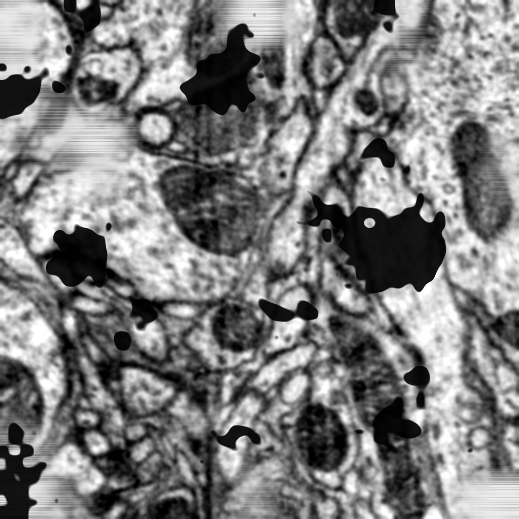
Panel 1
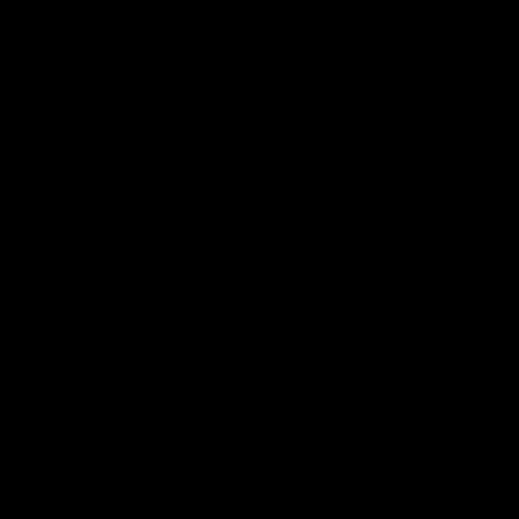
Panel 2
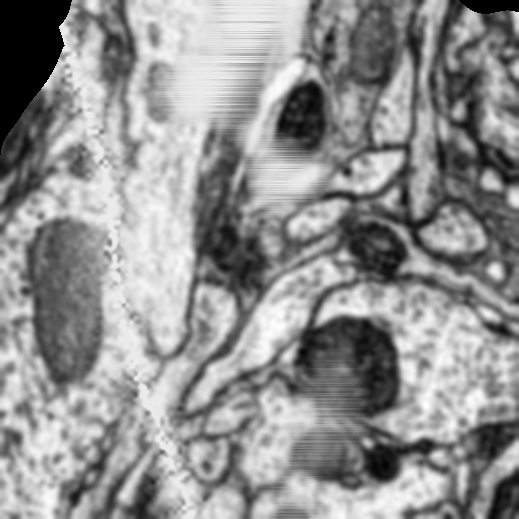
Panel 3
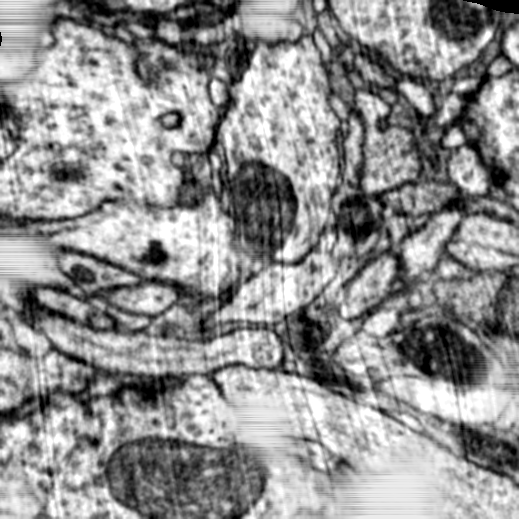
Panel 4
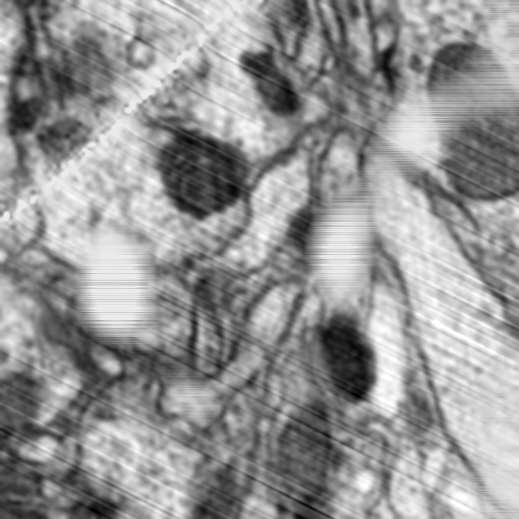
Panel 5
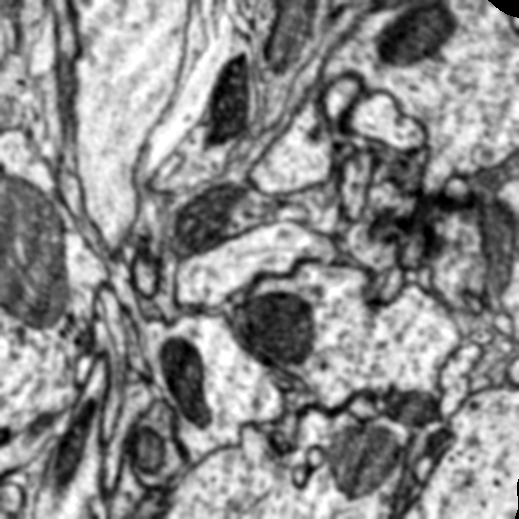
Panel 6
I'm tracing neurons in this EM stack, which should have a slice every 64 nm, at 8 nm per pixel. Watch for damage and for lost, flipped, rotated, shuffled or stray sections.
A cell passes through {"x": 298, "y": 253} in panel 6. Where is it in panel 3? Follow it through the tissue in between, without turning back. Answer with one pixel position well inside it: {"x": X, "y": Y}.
{"x": 283, "y": 313}

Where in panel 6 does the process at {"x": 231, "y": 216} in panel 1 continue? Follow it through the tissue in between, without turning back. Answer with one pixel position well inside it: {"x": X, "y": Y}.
{"x": 314, "y": 324}

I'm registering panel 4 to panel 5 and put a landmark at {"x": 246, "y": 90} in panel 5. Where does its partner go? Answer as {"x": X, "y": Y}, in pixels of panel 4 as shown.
{"x": 185, "y": 247}

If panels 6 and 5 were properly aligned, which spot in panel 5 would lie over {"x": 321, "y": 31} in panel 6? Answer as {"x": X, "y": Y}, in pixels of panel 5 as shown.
{"x": 272, "y": 448}

